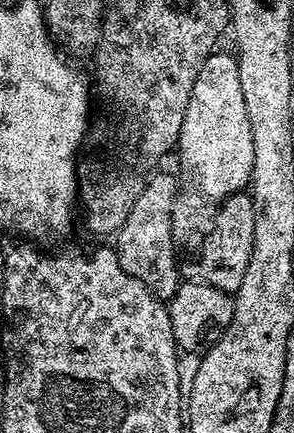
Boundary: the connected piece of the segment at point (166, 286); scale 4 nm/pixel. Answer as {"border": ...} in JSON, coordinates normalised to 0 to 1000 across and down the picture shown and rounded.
{"border":[[[524,404],[507,420],[493,418],[480,427],[456,462],[456,480],[442,480],[442,499],[429,499],[429,517],[415,517],[415,527],[388,543],[401,610],[415,610],[415,619],[456,637],[456,647],[483,647],[503,672],[548,693],[582,693],[619,649],[612,614],[599,607],[605,566],[582,536],[582,485],[602,464],[595,406]]]}

